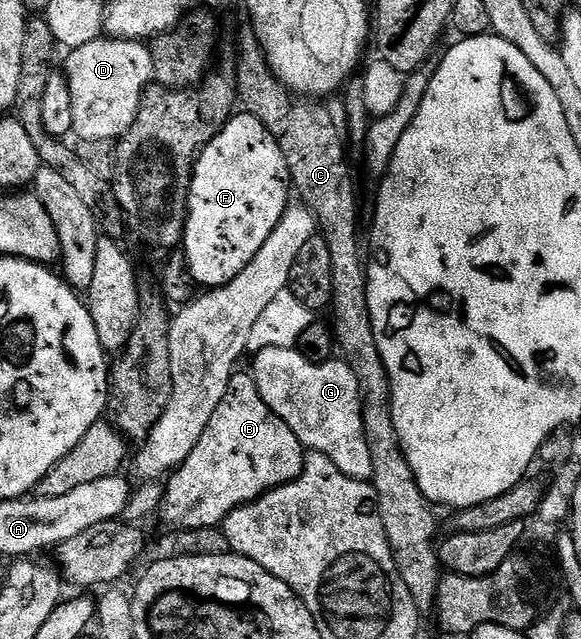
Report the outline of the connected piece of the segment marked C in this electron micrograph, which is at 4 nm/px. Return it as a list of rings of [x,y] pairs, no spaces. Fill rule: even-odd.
[[[244,28],[239,34],[239,59],[233,69],[235,88],[242,109],[253,115],[277,140],[281,152],[285,156],[287,171],[291,174],[290,185],[296,195],[300,194],[302,205],[306,206],[315,217],[318,233],[329,244],[329,264],[333,264],[333,292],[329,307],[329,325],[335,331],[335,345],[342,361],[357,376],[357,388],[361,392],[361,420],[365,424],[365,444],[369,444],[369,457],[373,460],[373,472],[369,479],[375,490],[375,505],[379,508],[381,524],[385,524],[385,536],[389,540],[389,548],[393,552],[393,560],[397,564],[397,572],[401,572],[401,580],[405,580],[405,588],[409,588],[409,596],[413,596],[415,607],[420,612],[431,612],[435,608],[435,597],[439,591],[441,567],[435,527],[437,521],[432,510],[432,503],[421,492],[417,484],[417,476],[413,476],[413,468],[409,468],[409,460],[401,448],[401,440],[397,436],[397,424],[393,424],[393,408],[391,407],[391,381],[385,368],[385,360],[381,360],[381,352],[377,348],[377,336],[373,332],[373,320],[369,316],[369,296],[367,295],[367,267],[365,250],[359,247],[359,204],[355,200],[355,182],[351,179],[351,170],[347,167],[349,150],[345,145],[340,130],[333,126],[326,105],[322,101],[312,100],[306,96],[294,94],[269,68],[267,58],[263,55],[263,45],[257,40],[254,30]]]

